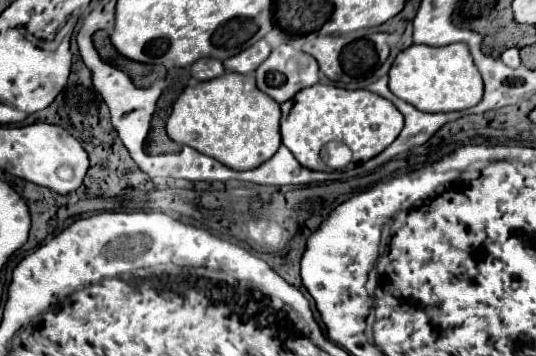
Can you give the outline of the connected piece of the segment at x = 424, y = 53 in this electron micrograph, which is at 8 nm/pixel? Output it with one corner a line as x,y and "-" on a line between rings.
411,44
397,54
389,70
389,90
421,112
457,112
481,102
483,80
467,44
447,44
441,48

